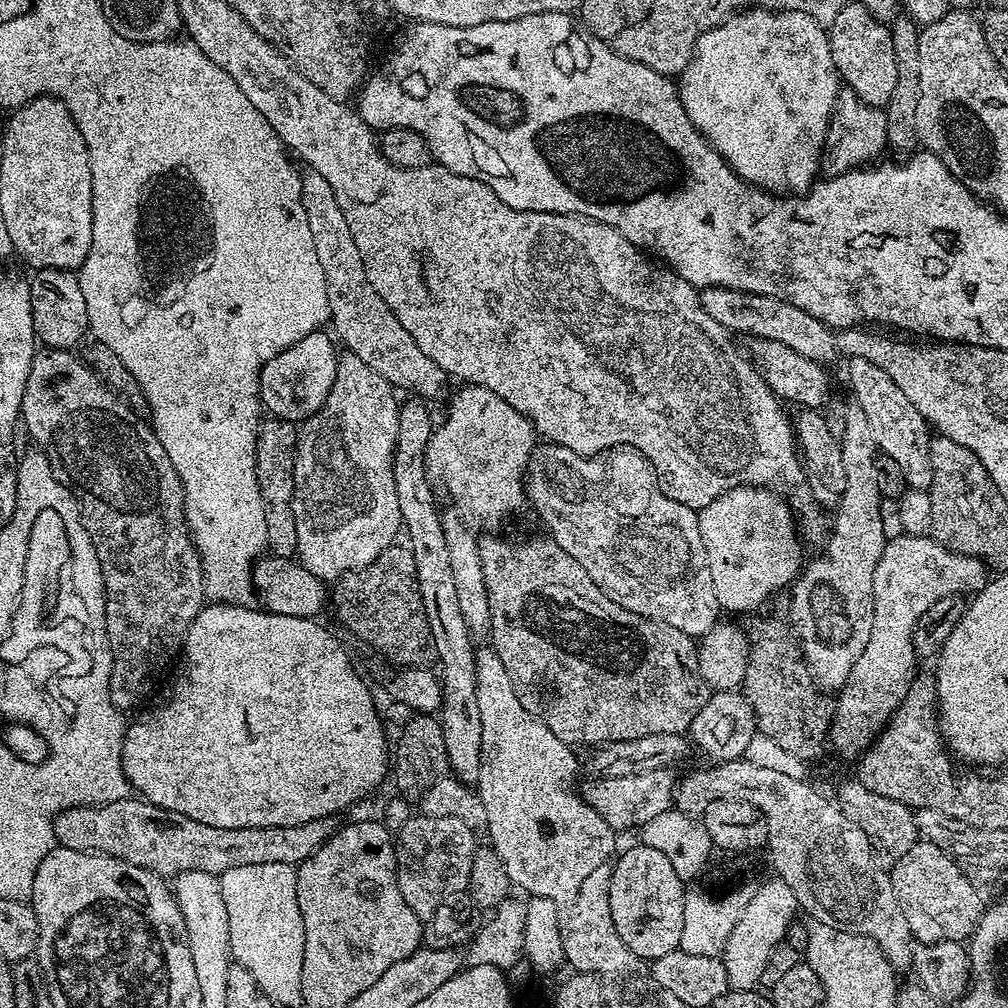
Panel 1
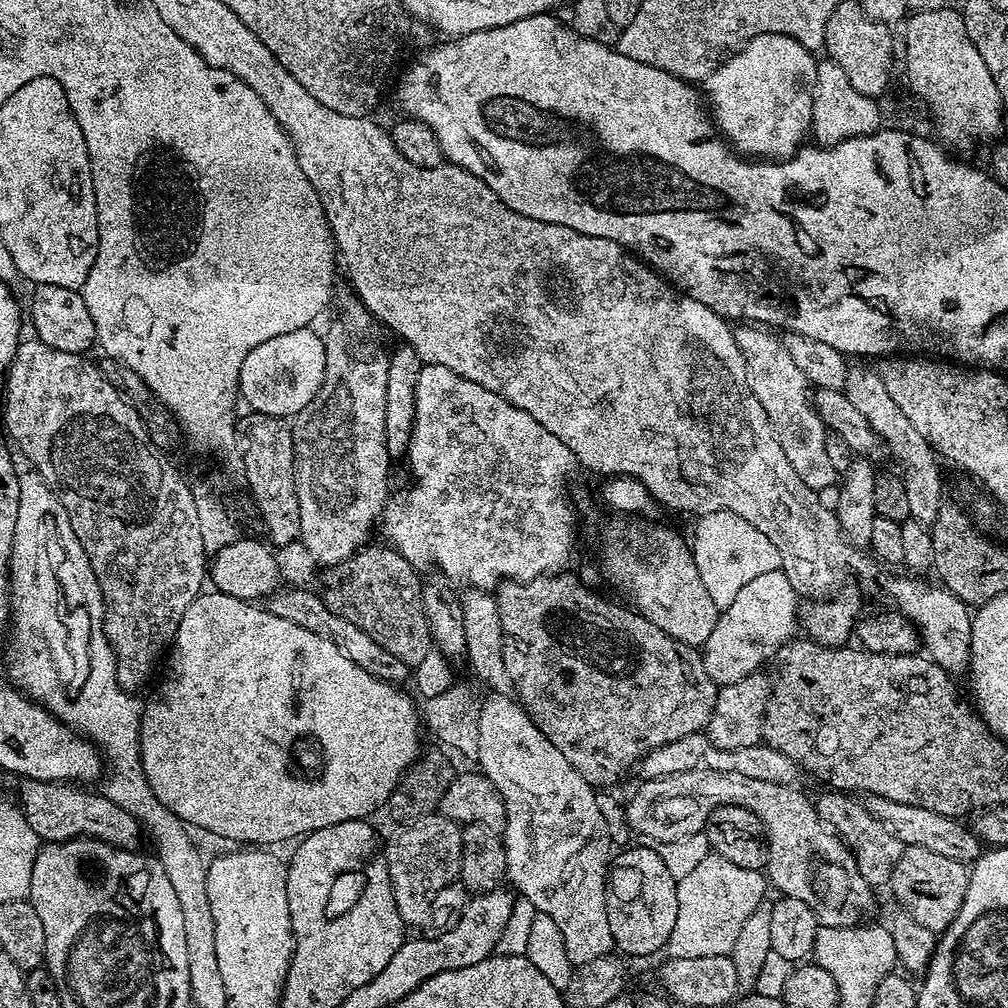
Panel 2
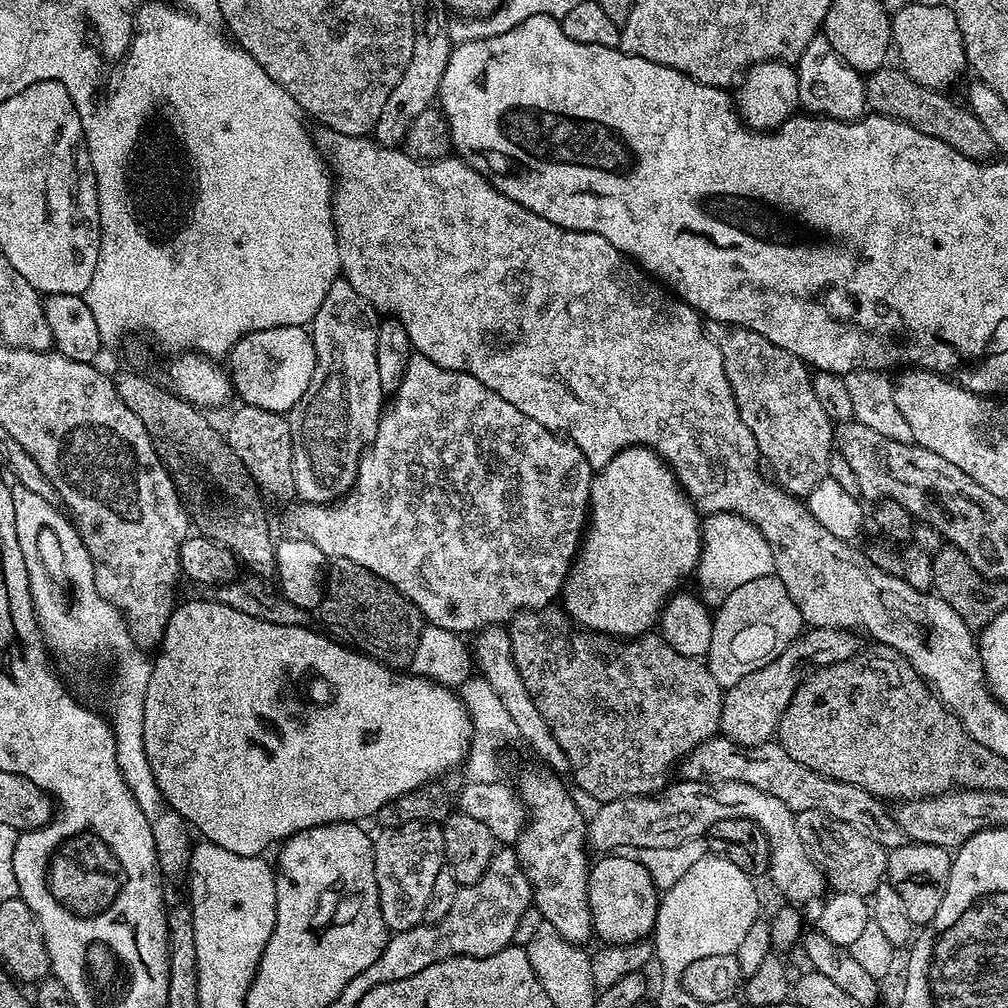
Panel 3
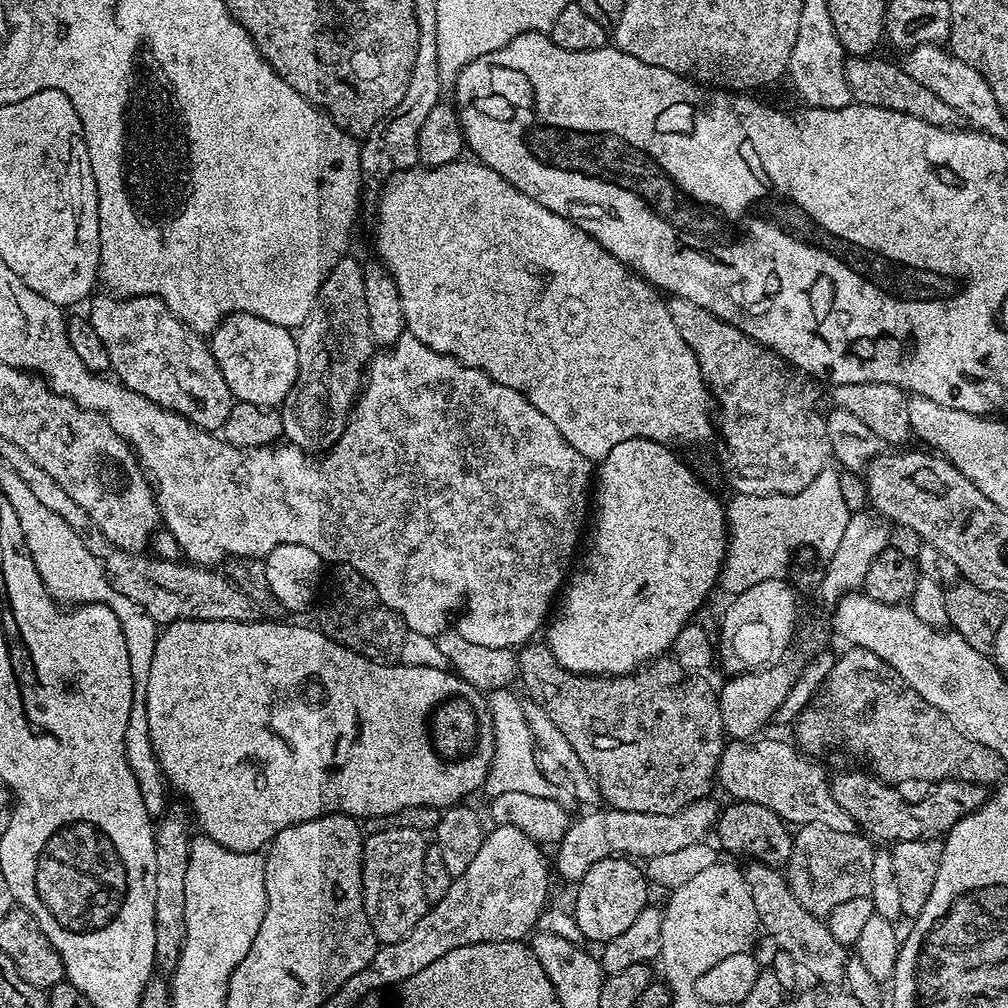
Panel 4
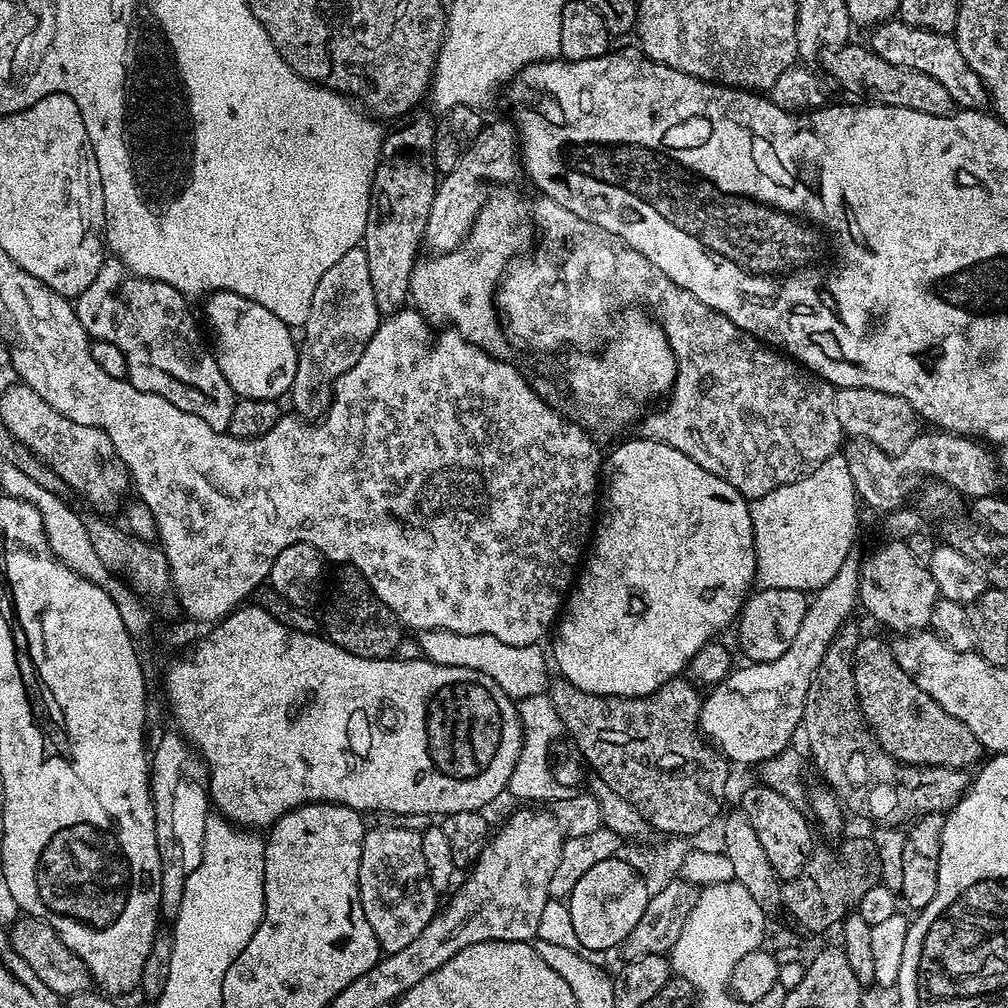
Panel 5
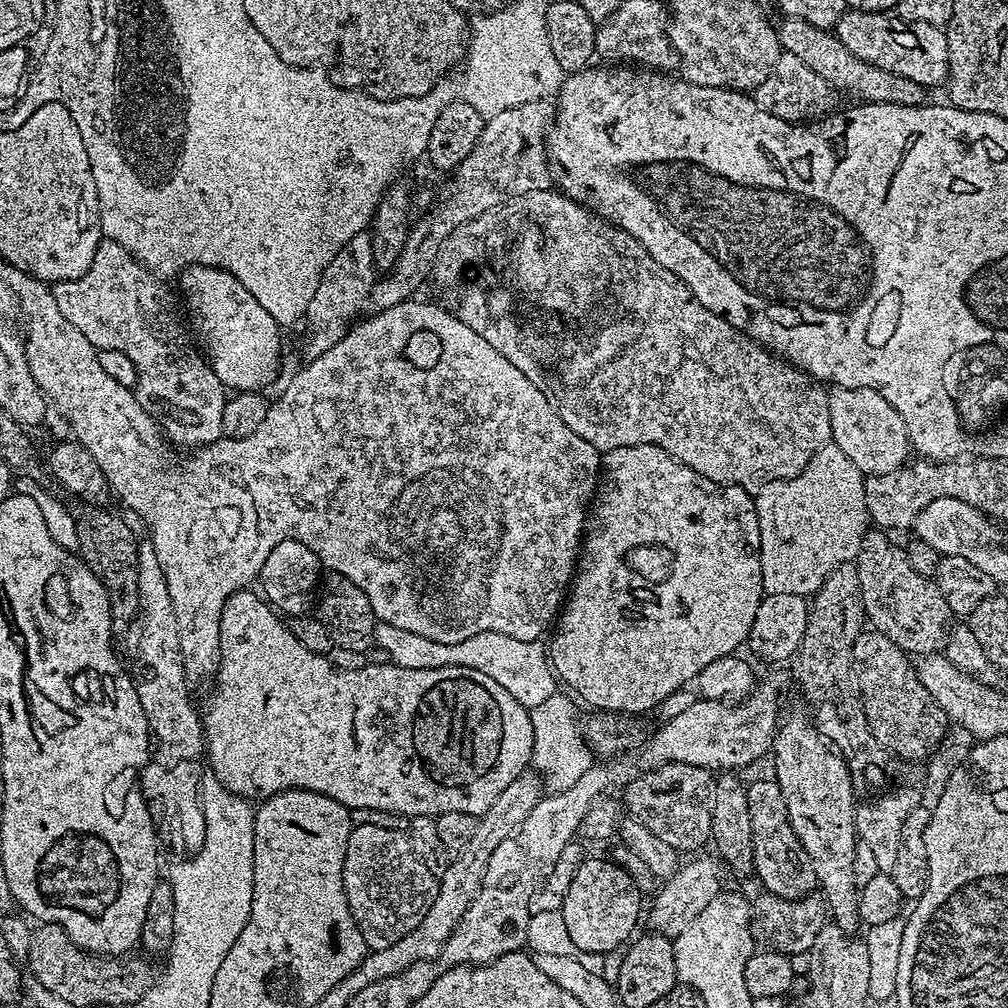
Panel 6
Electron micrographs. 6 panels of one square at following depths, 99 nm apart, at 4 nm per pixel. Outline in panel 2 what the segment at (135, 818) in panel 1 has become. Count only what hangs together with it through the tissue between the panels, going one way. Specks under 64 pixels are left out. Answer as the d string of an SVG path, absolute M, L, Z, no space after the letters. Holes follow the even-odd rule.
M25 780L20 786L18 807L27 820L27 824L42 842L62 844L66 840L87 838L101 840L115 848L136 850L140 845L142 824L131 816L122 806L110 802L99 791L83 792L83 787L72 782L55 780Z

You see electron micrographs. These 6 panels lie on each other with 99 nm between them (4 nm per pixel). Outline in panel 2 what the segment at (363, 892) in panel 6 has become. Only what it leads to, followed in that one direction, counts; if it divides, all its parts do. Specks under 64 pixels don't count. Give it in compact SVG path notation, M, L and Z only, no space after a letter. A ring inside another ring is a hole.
M439 814L423 816L399 825L400 828L383 845L384 861L390 874L390 886L394 894L394 902L398 906L398 914L409 929L423 929L430 922L430 902L434 902L434 894L446 886L457 883L462 862L461 825L450 818Z

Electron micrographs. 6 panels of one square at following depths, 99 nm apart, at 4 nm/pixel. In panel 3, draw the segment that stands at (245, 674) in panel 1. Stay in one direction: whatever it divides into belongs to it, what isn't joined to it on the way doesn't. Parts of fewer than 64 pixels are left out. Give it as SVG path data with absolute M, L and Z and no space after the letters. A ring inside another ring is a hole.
M215 598L188 600L185 604L183 601L172 609L170 622L155 653L157 656L152 660L150 682L146 686L142 722L146 758L150 758L150 770L154 772L154 782L162 792L162 798L189 826L196 832L200 831L207 843L222 846L222 850L230 850L230 854L259 856L267 853L271 844L279 845L294 834L314 826L364 822L367 816L368 819L375 817L376 812L391 800L423 784L433 783L443 772L451 768L459 769L468 759L468 751L472 746L472 713L453 689L415 676L408 670L389 668L374 657L365 656L363 652L345 646L339 639L320 632L315 632L312 626L262 622L250 614L222 606L222 602Z

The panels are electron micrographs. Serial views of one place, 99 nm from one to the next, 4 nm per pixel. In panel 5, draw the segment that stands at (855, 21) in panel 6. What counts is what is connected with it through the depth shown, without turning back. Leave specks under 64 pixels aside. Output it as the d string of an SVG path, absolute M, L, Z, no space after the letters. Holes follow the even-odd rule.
M893 18L885 23L877 24L871 29L872 41L870 47L890 66L902 66L912 68L915 72L934 78L934 82L940 84L941 89L950 99L964 110L980 110L985 107L989 99L988 89L970 70L966 58L958 50L955 39L951 35L942 32L930 32L921 28L911 28L903 24L898 18Z

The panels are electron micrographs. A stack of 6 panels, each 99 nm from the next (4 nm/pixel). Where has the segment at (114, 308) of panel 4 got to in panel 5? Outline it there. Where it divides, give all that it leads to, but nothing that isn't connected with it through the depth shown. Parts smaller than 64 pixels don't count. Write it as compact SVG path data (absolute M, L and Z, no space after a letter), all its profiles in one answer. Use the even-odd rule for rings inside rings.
M108 258L101 264L94 282L90 282L90 286L86 286L86 290L75 297L74 307L78 322L92 340L110 342L122 352L126 360L126 379L129 384L143 392L158 394L166 398L166 402L174 402L178 410L186 410L202 418L202 422L209 424L215 432L227 432L237 397L226 378L222 378L222 370L209 345L200 341L196 320L187 303L189 301L184 294L174 290L169 284L131 275L119 260Z

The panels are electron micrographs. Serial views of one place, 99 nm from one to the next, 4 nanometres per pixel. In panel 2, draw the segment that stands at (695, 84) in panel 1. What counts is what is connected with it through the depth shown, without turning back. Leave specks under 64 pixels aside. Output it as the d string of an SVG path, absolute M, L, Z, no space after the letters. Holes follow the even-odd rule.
M758 34L739 52L731 53L703 80L702 92L719 135L737 153L748 158L787 160L800 151L812 131L812 95L818 63L817 57L812 56L815 56L813 49L802 46L802 42L786 34Z

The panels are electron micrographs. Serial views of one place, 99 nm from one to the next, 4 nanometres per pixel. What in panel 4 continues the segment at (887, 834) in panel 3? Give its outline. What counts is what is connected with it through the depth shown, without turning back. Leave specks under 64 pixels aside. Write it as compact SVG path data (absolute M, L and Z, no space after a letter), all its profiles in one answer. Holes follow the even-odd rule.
M764 739L732 740L725 743L722 758L718 762L716 779L719 787L724 787L732 795L729 797L733 801L745 800L746 802L754 802L758 806L766 806L770 810L774 810L774 814L778 814L781 820L789 826L817 824L818 826L830 826L830 830L857 831L856 820L838 804L838 798L834 798L829 773L824 773L812 761L815 759L809 758L805 753L793 747L791 743L788 745L784 740Z

